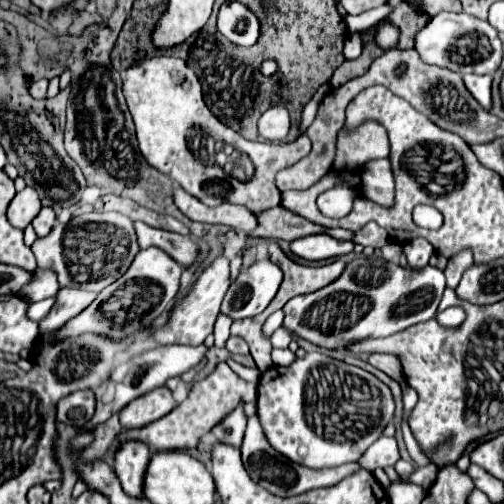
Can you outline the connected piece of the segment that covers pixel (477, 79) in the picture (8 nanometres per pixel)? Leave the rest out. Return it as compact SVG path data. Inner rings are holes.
M464 75L462 77L466 89L470 91L470 95L474 99L478 99L478 103L482 103L482 107L490 109L490 87L492 87L492 77L480 77L480 75Z

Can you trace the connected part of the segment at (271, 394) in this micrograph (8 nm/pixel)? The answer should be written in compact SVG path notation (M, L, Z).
M306 353L304 359L296 359L292 365L288 367L270 367L266 373L260 375L260 385L258 385L258 417L260 417L260 423L266 431L266 437L270 439L272 447L276 447L276 451L280 451L282 455L286 455L288 459L294 459L296 463L302 463L306 467L312 467L312 469L324 469L324 467L336 467L336 465L342 465L342 463L350 463L350 461L358 461L360 455L382 435L382 429L388 425L388 421L392 419L394 415L394 401L392 401L392 393L390 389L380 381L376 379L372 373L360 369L360 367L354 367L354 365L348 365L348 363L342 363L338 359L332 359L324 353Z

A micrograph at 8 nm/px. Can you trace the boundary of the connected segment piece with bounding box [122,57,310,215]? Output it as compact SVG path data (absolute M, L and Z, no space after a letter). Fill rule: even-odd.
M152 57L128 67L124 71L122 91L126 97L128 111L136 125L136 139L142 157L154 169L172 177L182 189L186 189L190 195L194 195L196 199L200 199L210 207L226 201L226 203L244 205L258 215L270 207L280 205L280 191L274 187L274 175L280 169L286 169L296 161L300 161L306 153L310 153L310 139L306 139L306 135L298 137L292 143L248 141L238 133L234 133L224 123L220 123L204 103L198 77L178 57ZM190 127L202 127L202 129L190 133ZM206 131L210 131L210 135L214 137L210 137ZM186 135L190 135L188 139L190 149L186 147ZM218 139L226 139L226 143L234 143L238 151L250 157L250 161L254 163L254 175L248 181L238 181L230 175L222 175L224 171L222 167L212 167L216 165L214 143Z

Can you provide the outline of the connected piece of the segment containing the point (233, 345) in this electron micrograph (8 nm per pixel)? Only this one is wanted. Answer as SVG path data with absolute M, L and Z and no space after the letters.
M230 337L228 343L226 343L226 349L230 353L240 353L240 355L248 355L248 347L246 347L246 341L244 339L238 339L238 337Z

